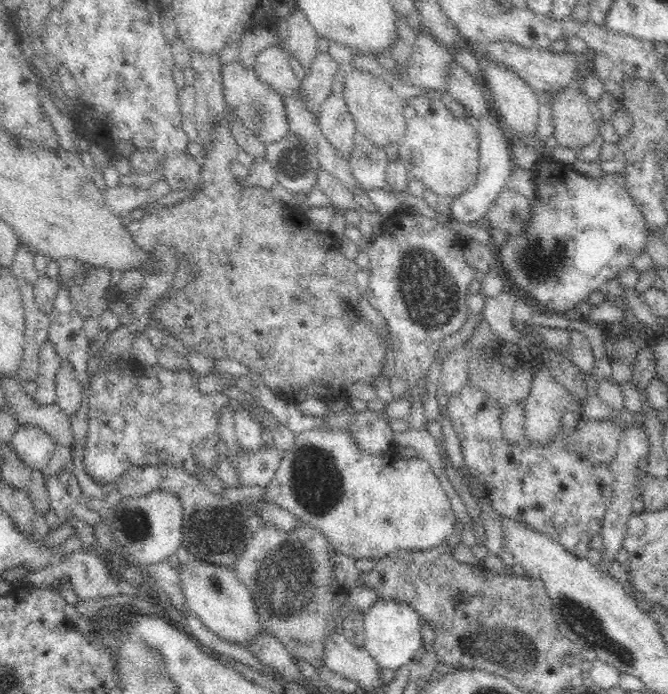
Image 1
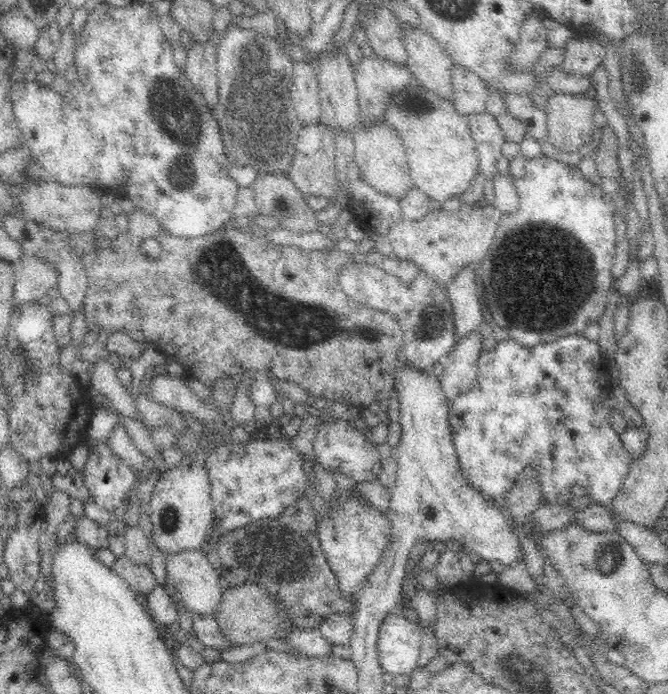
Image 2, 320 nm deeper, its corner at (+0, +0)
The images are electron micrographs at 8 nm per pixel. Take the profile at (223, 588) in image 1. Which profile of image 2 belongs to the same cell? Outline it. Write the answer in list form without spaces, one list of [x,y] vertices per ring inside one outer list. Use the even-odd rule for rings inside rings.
[[[205,550],[162,552],[162,554],[165,559],[167,581],[172,582],[178,590],[185,609],[193,615],[212,615],[220,605],[225,584],[208,561]]]

